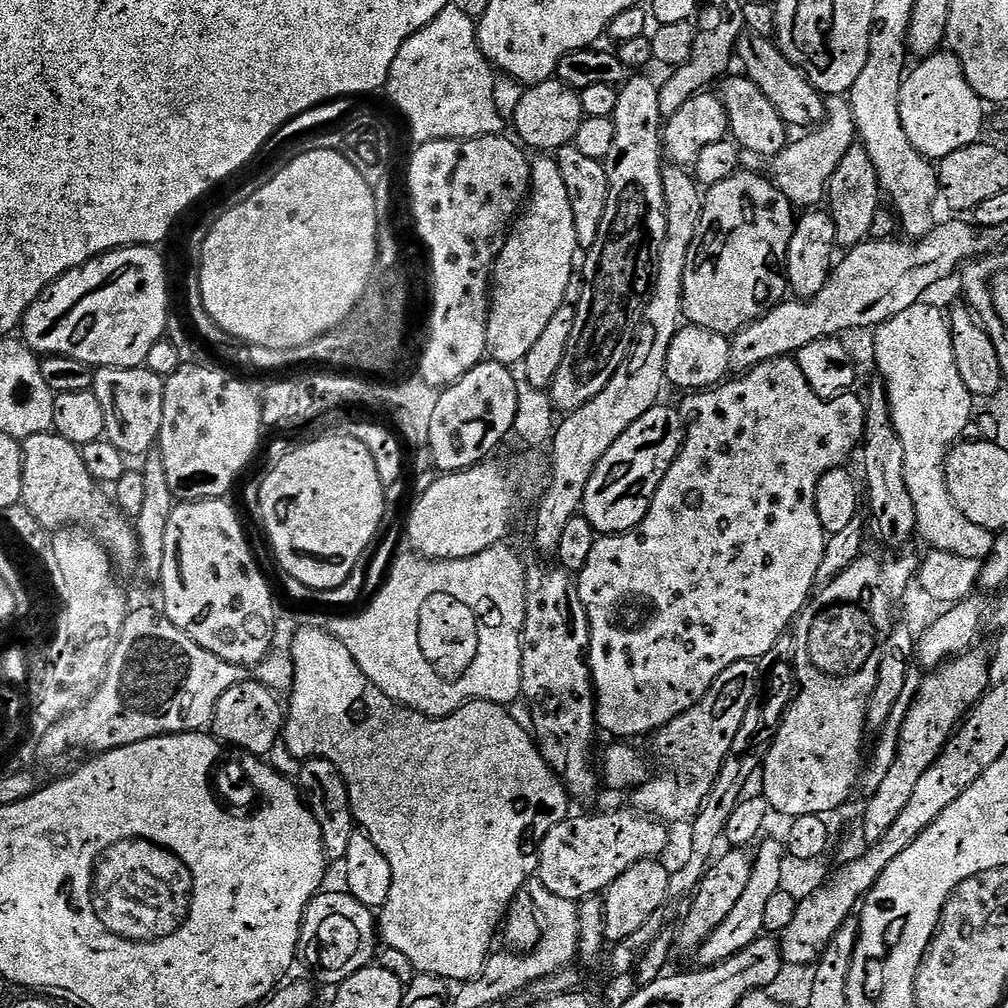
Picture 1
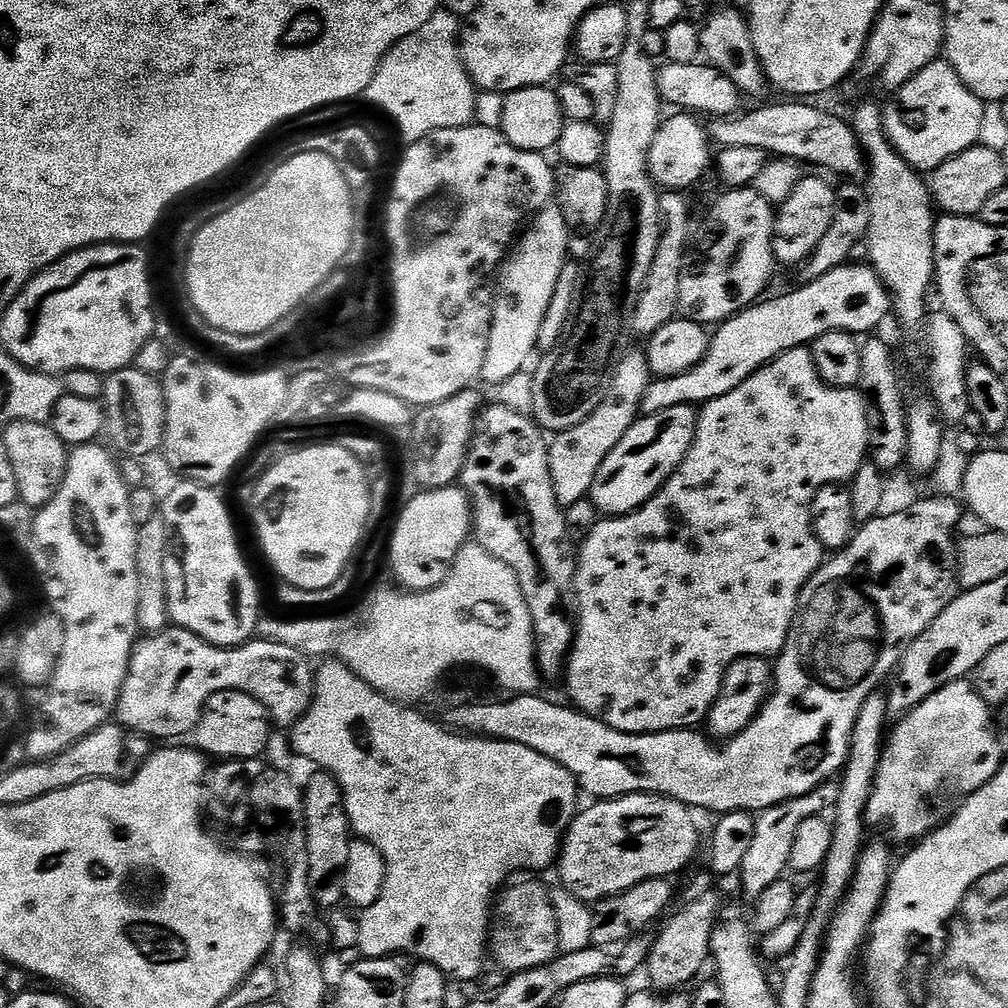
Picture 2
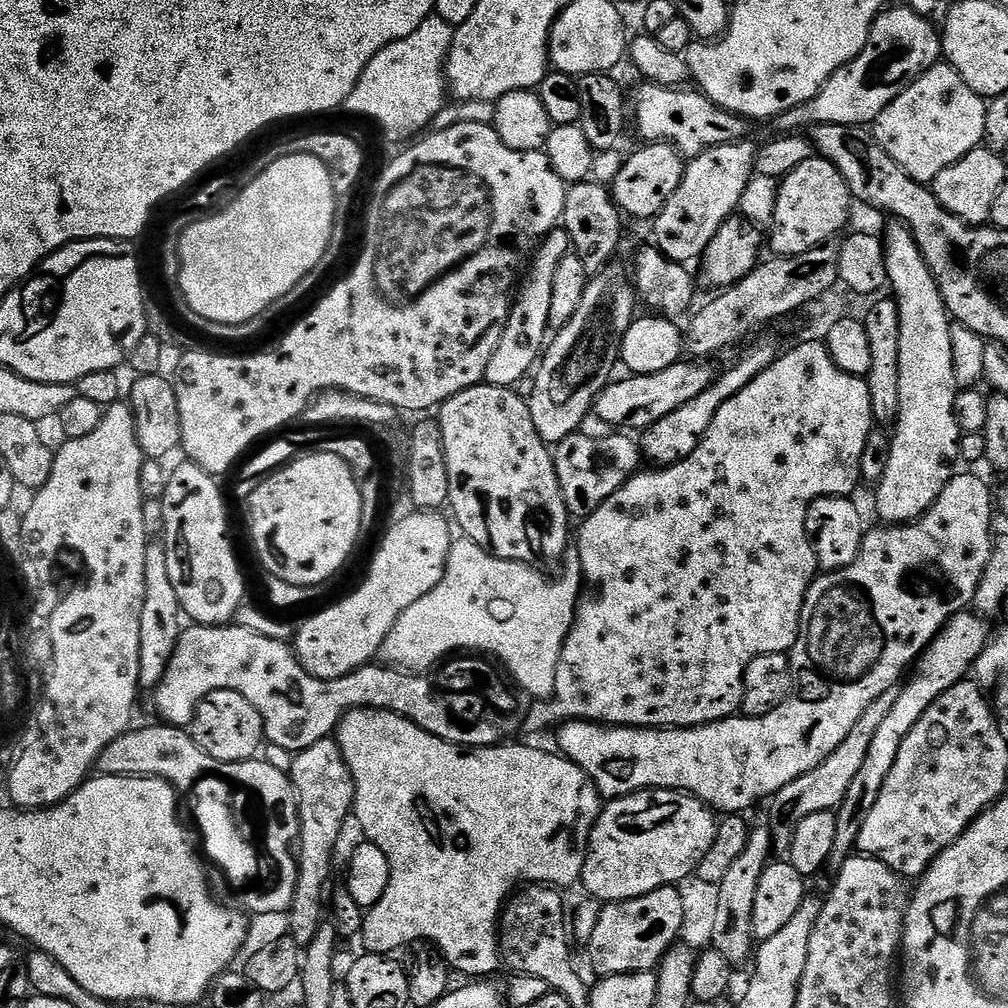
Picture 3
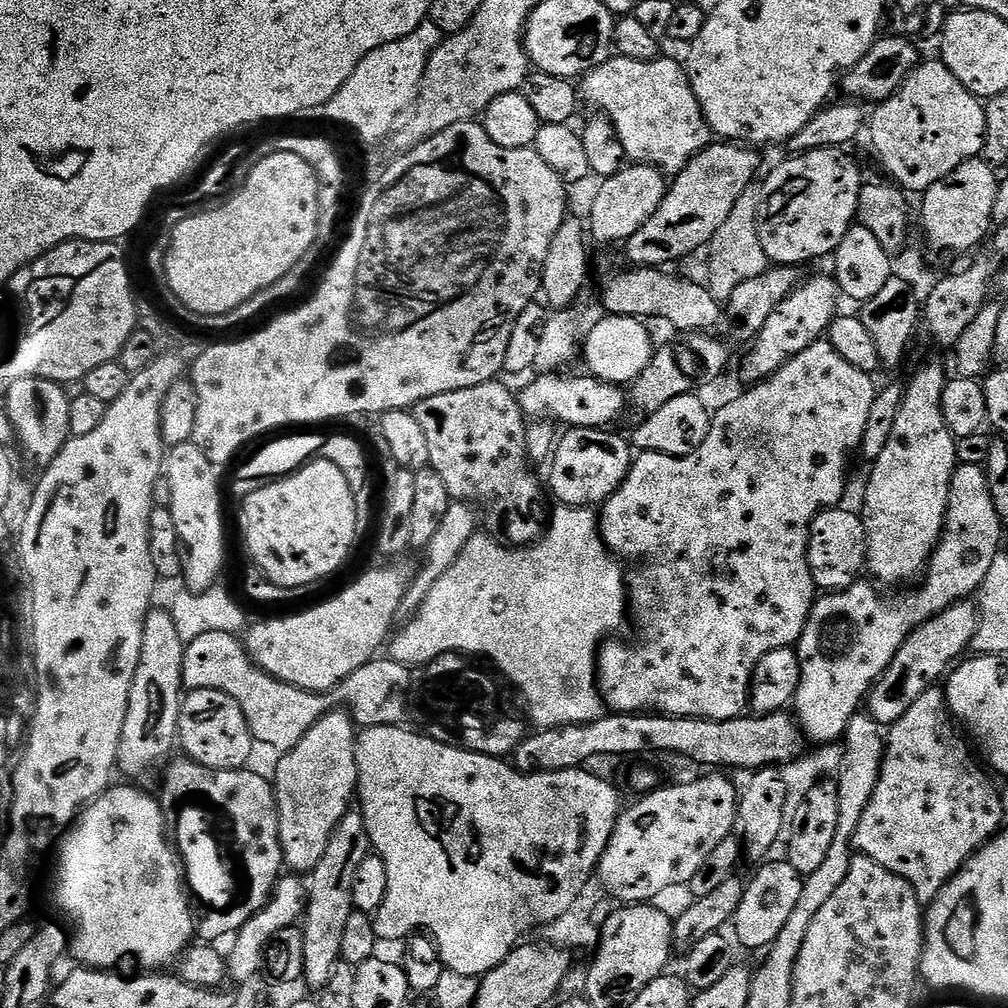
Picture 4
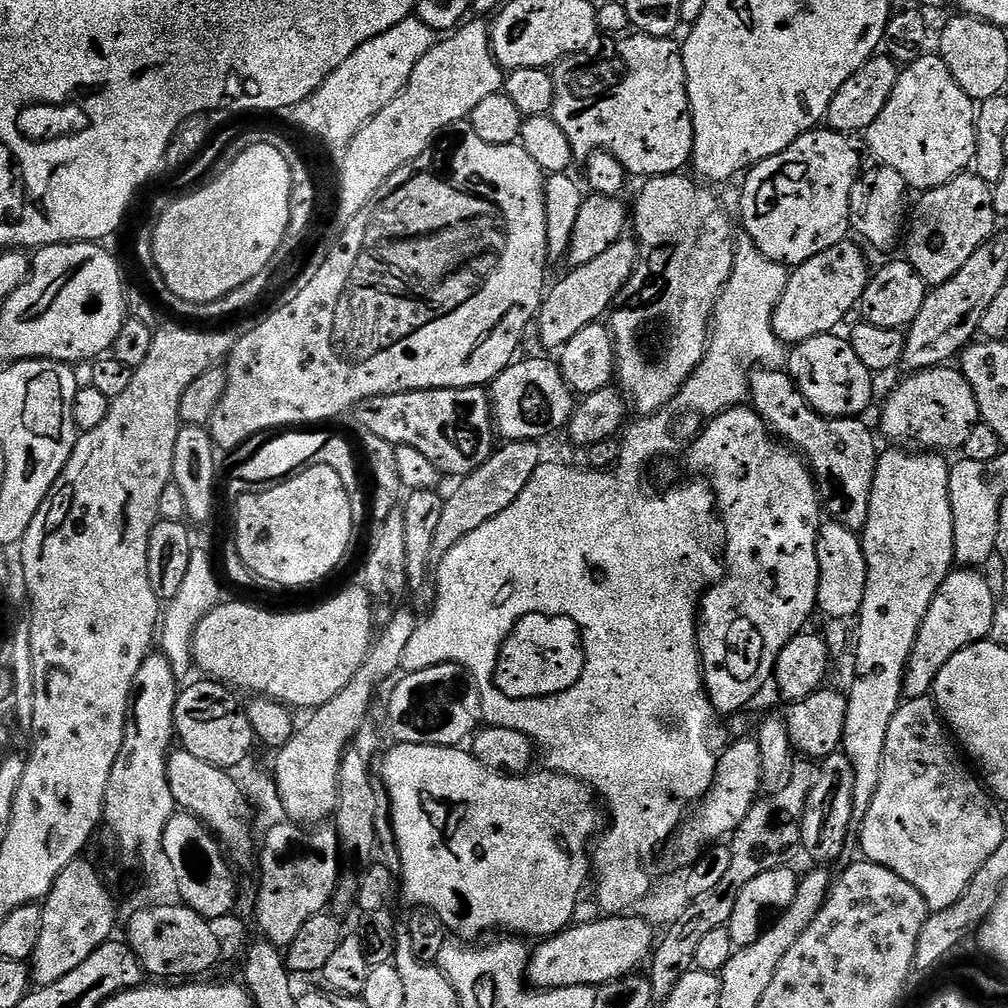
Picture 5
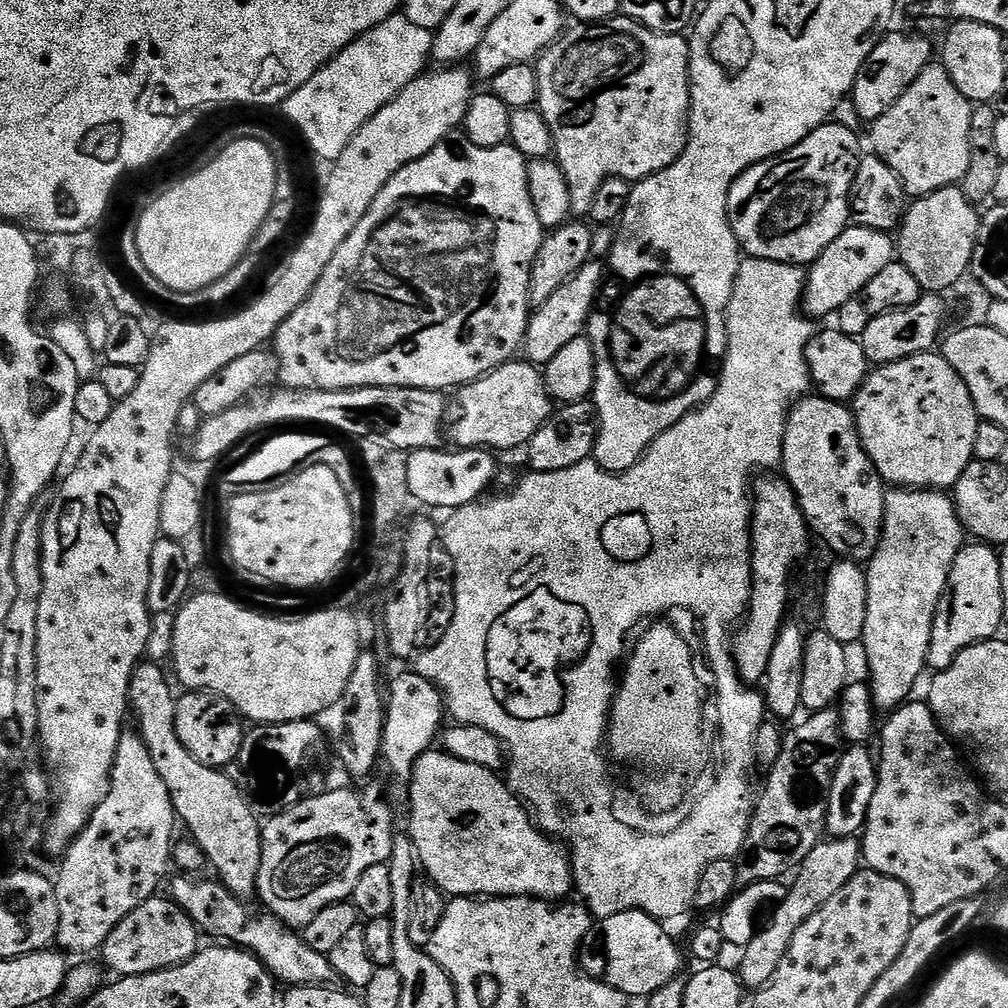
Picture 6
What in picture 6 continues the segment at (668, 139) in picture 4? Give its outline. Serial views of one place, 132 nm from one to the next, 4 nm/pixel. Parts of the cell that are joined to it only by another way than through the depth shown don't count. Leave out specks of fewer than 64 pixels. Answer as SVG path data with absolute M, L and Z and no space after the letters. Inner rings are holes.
M621 14L602 24L576 24L569 27L546 51L540 53L534 64L538 78L536 98L540 113L546 118L546 126L550 126L554 159L559 164L562 174L566 174L566 182L570 186L570 206L573 217L588 216L590 206L594 202L594 194L598 194L598 186L602 186L602 182L606 182L608 176L617 176L629 182L639 182L656 172L666 170L666 166L670 166L680 157L688 141L688 114L692 111L692 82L688 75L688 45L689 41L683 35L671 36L655 32Z

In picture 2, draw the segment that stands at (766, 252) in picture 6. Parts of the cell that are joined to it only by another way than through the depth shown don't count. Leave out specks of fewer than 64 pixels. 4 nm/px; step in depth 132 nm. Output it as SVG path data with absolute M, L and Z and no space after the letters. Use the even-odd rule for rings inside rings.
M805 175L794 186L790 198L786 198L779 205L776 212L776 232L772 235L772 249L777 261L781 265L803 265L808 256L826 238L826 230L830 230L830 222L834 222L834 210L836 209L836 188L828 185L823 180L825 177Z

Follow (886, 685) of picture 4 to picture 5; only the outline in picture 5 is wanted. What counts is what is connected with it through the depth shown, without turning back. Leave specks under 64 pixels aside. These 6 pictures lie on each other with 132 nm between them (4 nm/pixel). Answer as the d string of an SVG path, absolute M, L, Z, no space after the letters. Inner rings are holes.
M953 570L944 579L942 586L938 586L930 602L930 610L926 618L922 618L914 650L910 650L904 675L904 700L929 695L938 678L938 670L942 670L942 666L946 666L946 662L950 662L958 650L991 637L998 599L992 593L987 578L980 574L976 570Z

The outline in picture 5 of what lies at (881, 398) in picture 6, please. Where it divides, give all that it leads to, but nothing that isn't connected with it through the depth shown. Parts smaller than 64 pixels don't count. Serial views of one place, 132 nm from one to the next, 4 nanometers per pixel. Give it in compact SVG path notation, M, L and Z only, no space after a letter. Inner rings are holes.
M952 366L927 368L909 375L888 396L880 412L879 435L896 446L919 446L924 450L963 449L970 430L981 423L978 402L963 372Z

